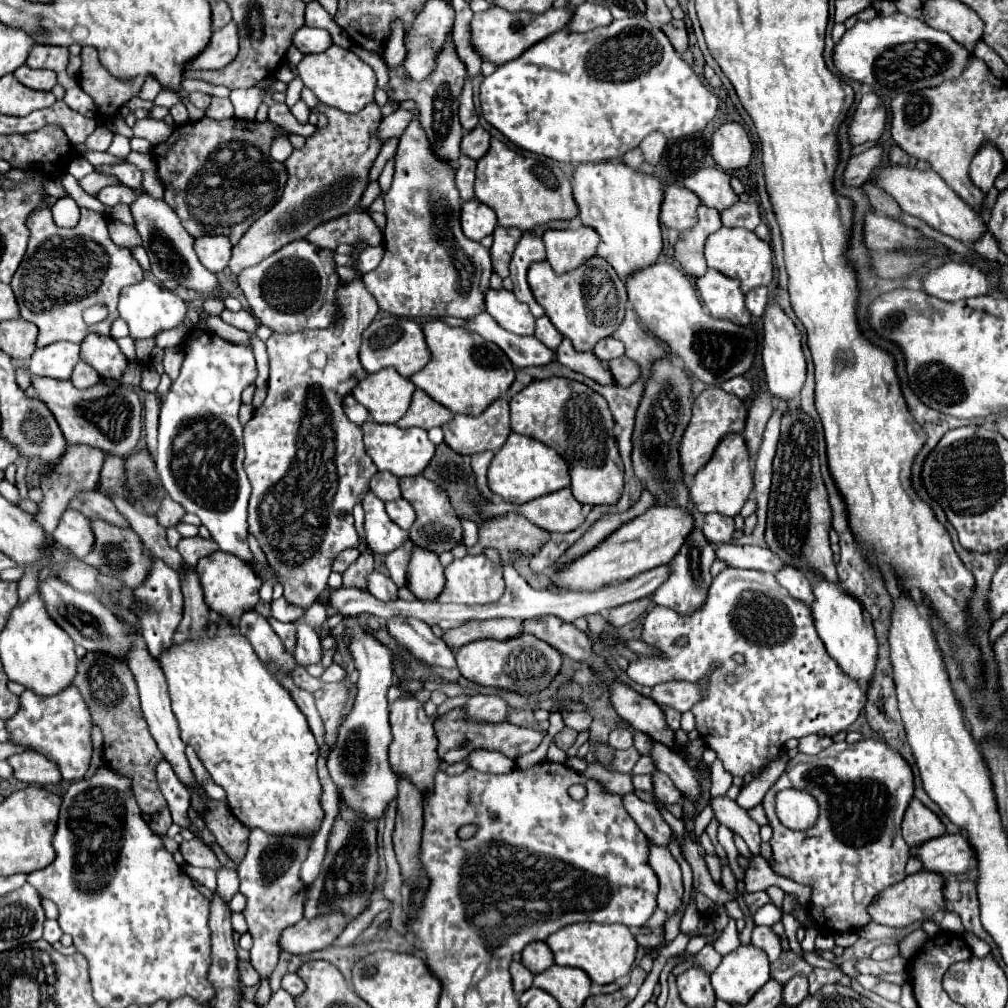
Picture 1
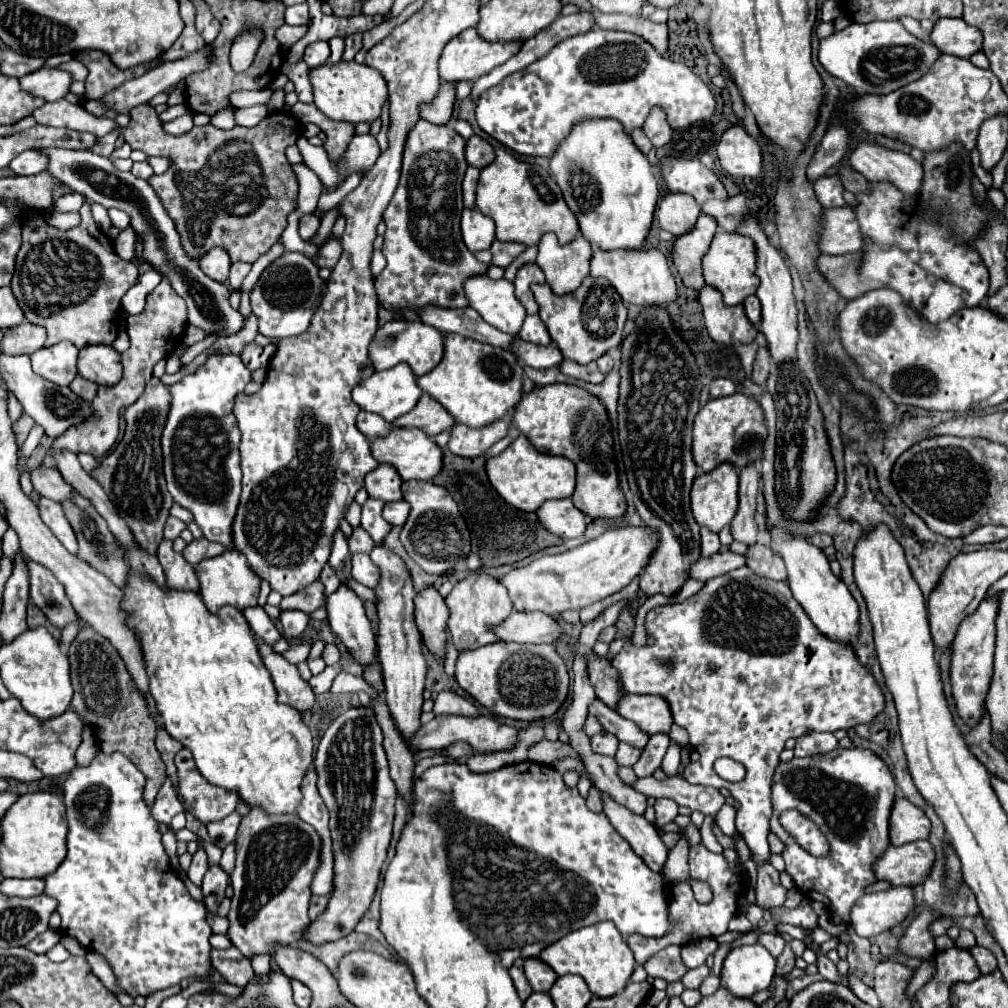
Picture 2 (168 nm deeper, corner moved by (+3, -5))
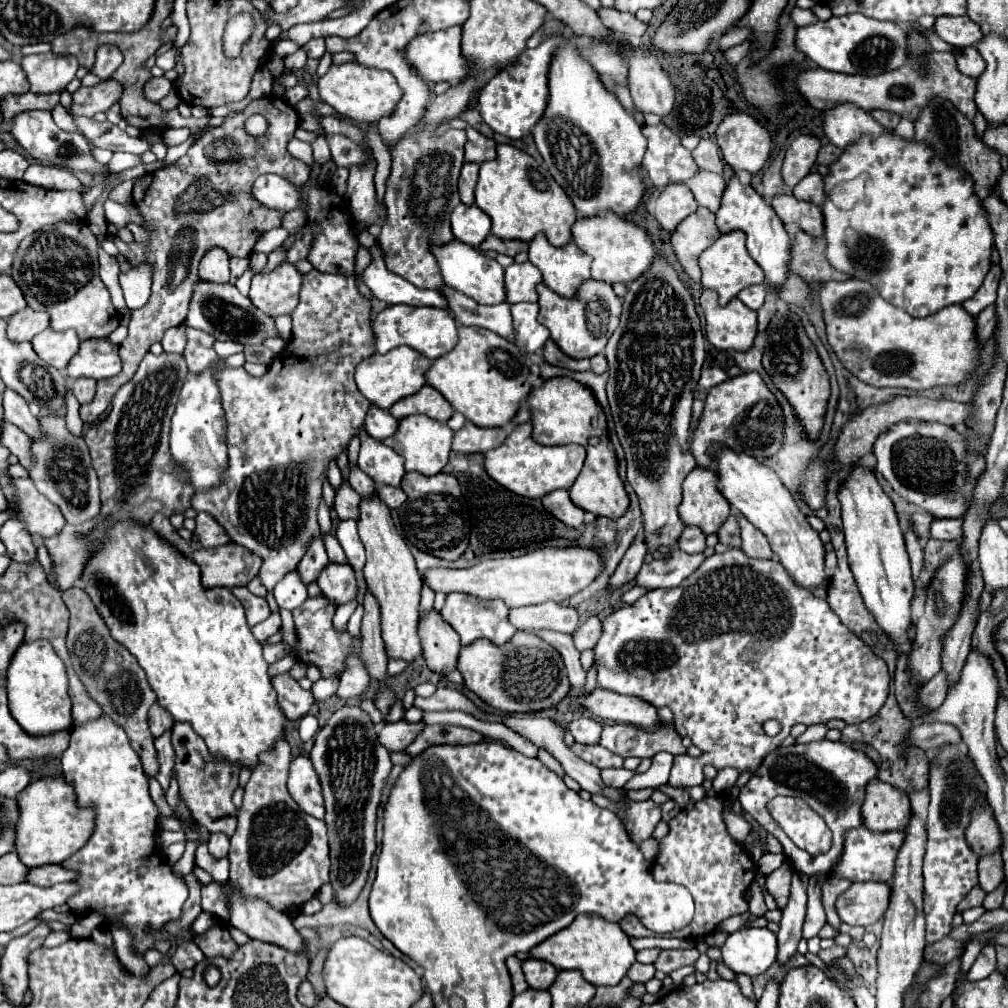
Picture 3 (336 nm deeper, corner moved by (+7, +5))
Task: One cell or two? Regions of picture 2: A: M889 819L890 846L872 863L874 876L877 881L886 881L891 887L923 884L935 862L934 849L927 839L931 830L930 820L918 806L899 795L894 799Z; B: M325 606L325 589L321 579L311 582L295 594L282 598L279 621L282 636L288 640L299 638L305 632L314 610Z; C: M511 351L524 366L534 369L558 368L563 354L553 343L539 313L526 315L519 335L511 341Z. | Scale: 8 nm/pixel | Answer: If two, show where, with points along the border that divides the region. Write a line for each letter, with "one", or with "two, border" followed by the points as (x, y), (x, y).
A: two, border (926, 839), (915, 839), (900, 845), (890, 845)
B: two, border (281, 611), (283, 609), (300, 609), (309, 615)
C: two, border (518, 336), (535, 344), (546, 345), (552, 343)

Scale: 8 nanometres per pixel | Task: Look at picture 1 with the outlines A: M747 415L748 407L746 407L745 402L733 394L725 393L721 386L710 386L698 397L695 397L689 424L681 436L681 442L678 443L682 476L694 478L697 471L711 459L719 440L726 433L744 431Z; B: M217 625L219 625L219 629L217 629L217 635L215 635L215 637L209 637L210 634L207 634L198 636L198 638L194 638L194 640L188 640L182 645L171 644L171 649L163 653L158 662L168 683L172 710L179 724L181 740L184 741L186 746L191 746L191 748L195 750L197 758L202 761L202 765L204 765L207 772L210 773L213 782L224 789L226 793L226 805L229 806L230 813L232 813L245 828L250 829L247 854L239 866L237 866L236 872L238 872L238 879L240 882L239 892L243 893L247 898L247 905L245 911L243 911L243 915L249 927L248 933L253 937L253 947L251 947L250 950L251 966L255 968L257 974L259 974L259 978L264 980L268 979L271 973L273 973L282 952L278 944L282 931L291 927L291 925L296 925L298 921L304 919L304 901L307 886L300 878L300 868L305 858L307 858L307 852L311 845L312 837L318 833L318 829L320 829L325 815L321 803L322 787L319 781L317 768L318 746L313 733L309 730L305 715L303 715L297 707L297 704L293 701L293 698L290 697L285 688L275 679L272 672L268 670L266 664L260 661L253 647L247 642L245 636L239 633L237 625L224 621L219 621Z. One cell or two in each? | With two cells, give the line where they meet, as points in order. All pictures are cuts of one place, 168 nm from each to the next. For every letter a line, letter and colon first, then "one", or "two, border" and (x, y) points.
A: one
B: two, border (250, 830), (257, 828), (270, 835), (296, 835), (299, 838), (311, 840)

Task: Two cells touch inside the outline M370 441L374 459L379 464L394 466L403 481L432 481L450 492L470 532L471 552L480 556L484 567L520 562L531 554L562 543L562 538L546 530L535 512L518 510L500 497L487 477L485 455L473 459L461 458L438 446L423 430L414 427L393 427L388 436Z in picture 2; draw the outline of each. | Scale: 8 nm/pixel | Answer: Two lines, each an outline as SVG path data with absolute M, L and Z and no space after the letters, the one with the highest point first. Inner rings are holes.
M393 427L386 437L371 439L371 452L379 464L391 464L403 481L431 481L443 468L443 448L418 428Z
M443 449L443 468L432 483L446 488L458 504L470 532L471 552L480 556L484 567L500 567L540 552L550 546L559 545L563 539L546 530L535 512L518 510L505 502L494 490L487 477L485 455L476 458L461 458Z

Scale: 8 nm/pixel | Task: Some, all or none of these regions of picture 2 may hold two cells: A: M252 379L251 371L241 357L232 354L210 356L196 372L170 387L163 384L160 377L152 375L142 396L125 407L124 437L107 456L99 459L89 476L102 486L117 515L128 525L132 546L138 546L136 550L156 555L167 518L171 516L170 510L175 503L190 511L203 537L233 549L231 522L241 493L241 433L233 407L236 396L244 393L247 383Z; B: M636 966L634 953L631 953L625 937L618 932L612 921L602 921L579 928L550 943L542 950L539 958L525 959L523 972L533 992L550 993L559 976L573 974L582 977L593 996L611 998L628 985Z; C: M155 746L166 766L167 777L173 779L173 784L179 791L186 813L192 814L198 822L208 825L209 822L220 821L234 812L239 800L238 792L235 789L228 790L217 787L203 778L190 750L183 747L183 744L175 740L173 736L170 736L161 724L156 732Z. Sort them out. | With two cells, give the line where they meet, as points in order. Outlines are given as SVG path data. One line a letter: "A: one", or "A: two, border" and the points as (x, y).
A: two, border (169, 387), (171, 402), (161, 431), (160, 445), (166, 488), (174, 503)
B: two, border (538, 959), (544, 962), (558, 976)
C: two, border (182, 746), (173, 758), (177, 775), (177, 787)

